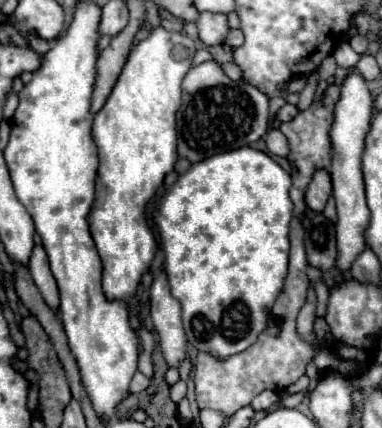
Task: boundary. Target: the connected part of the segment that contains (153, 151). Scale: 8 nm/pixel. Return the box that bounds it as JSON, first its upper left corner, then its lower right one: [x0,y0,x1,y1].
[90,26,194,322]

